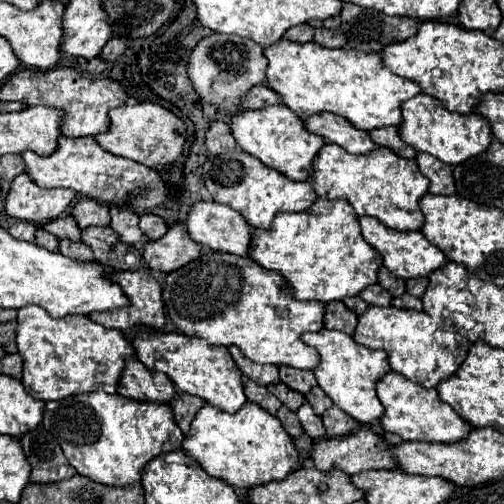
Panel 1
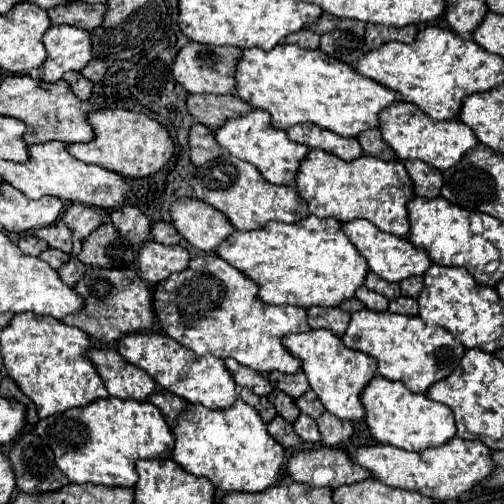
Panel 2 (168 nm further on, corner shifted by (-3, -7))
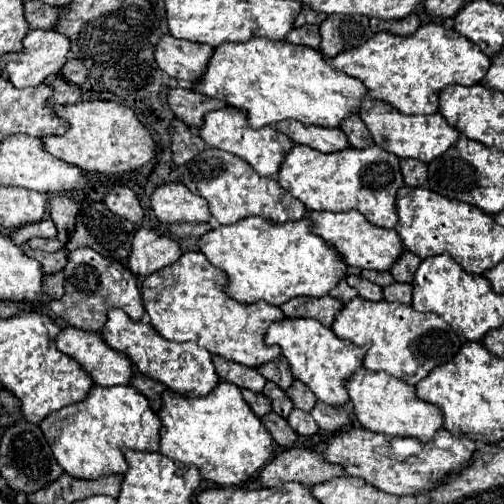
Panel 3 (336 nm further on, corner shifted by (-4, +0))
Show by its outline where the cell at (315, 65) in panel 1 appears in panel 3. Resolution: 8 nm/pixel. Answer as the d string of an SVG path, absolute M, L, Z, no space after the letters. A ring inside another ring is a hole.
M263 37L215 47L209 69L195 85L195 91L247 111L253 129L275 125L283 119L319 127L341 127L347 117L359 111L361 101L367 97L365 85L335 69L319 49Z

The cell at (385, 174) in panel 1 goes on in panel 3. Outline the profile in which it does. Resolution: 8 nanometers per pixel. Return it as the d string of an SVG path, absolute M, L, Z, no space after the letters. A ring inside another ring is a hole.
M295 145L283 159L279 177L283 189L293 193L311 211L361 211L373 225L395 227L397 191L405 185L399 157L373 145L367 149L347 147L337 153L321 153L307 145Z

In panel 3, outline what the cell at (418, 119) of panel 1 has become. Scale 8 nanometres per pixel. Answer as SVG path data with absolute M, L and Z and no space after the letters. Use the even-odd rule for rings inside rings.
M367 97L361 103L361 111L359 111L361 119L365 121L365 125L369 127L375 143L389 151L399 155L421 155L417 159L429 163L435 157L439 157L441 153L445 153L445 149L449 149L451 145L457 143L459 139L459 131L453 129L445 117L441 113L433 113L433 115L403 115L401 111L393 109L393 105L383 103L383 101L373 101L371 97Z

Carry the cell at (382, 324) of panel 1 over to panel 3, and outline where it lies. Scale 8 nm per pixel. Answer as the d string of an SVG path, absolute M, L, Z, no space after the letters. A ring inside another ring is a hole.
M355 297L343 307L333 323L333 333L365 347L365 369L385 371L409 385L417 385L431 369L445 365L461 347L459 335L439 315L417 313L411 305L403 303L367 301L361 297Z

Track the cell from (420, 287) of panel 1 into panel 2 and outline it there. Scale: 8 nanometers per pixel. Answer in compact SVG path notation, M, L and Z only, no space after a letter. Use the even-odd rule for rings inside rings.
M410 276L410 278L402 280L402 282L400 282L402 296L412 296L412 298L416 298L416 296L420 294L420 288L422 288L422 284L424 284L422 276Z

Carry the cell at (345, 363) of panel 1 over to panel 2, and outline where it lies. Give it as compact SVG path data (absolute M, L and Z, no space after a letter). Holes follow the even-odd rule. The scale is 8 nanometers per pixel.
M322 328L308 330L302 334L288 334L282 338L282 344L288 348L292 356L296 356L302 362L302 372L306 374L310 388L318 394L322 406L330 414L352 422L364 418L360 392L376 374L376 360L372 360L372 356L346 348L336 334Z

